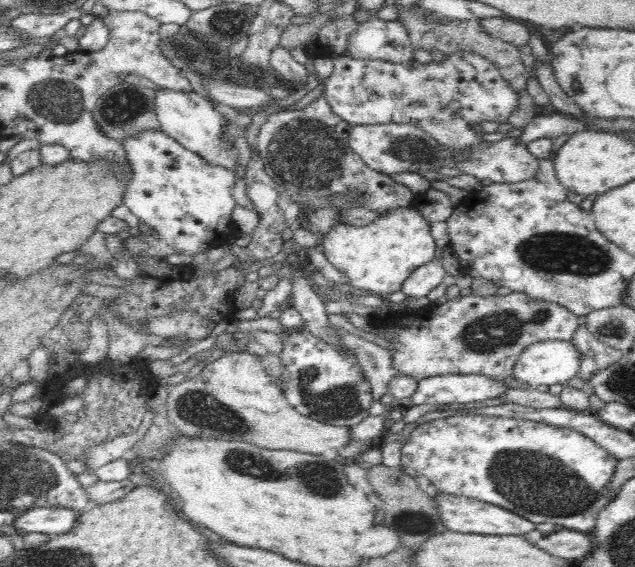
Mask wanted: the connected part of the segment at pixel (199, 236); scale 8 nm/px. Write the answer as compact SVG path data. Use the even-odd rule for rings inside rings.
M149 130L136 133L134 136L126 137L122 141L122 145L126 151L126 159L129 161L131 170L133 171L132 178L127 185L127 189L125 189L125 193L123 193L123 203L135 214L135 217L137 217L141 223L145 223L145 225L149 225L150 227L150 230L147 232L140 232L136 236L131 234L130 237L124 239L124 249L127 250L127 256L129 256L129 258L139 260L140 258L151 257L167 260L168 257L181 253L188 256L194 256L201 252L208 253L210 249L213 249L213 247L219 247L219 245L227 244L234 238L234 236L238 237L240 235L240 231L235 225L235 221L231 218L233 209L237 207L237 202L235 202L235 198L233 198L233 194L231 193L231 191L233 191L233 187L235 187L235 179L238 178L237 174L235 174L235 170L231 170L231 168L225 168L223 166L208 164L201 156L189 151L172 137L165 135L163 130Z

